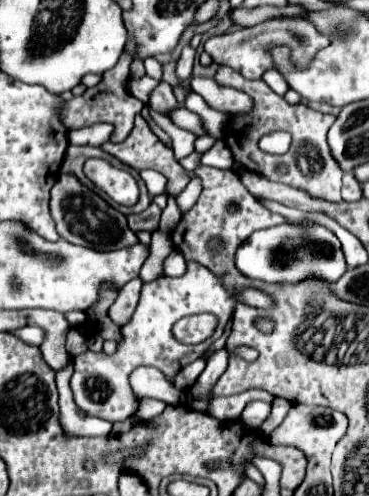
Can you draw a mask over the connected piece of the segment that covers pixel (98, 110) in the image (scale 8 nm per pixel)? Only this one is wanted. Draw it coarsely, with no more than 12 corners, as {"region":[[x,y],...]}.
{"region":[[123,53],[97,87],[63,105],[63,125],[113,123],[125,141],[143,103],[127,89]]}

